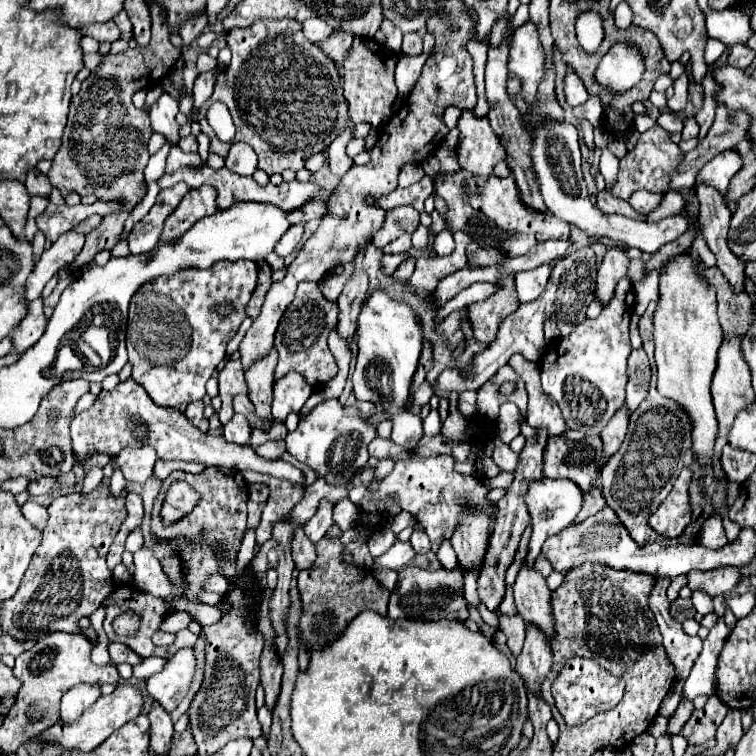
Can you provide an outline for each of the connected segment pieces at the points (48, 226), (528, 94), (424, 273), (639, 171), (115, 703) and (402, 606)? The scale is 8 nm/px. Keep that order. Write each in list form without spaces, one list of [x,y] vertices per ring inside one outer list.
[[[97,200],[91,206],[85,206],[85,204],[77,204],[77,206],[49,204],[45,208],[45,212],[39,218],[35,218],[35,222],[37,222],[37,228],[45,234],[45,238],[55,242],[61,234],[73,230],[85,218],[89,218],[93,214],[107,216],[111,212],[117,212],[117,210],[119,210],[117,202],[101,202],[101,200]]]
[[[527,22],[513,34],[513,46],[509,52],[509,72],[521,78],[523,98],[527,100],[531,110],[535,108],[537,86],[545,74],[543,60],[545,60],[545,52],[537,28],[533,22]]]
[[[463,230],[453,232],[455,241],[455,252],[451,256],[445,258],[417,258],[417,268],[413,272],[413,276],[409,278],[409,286],[413,288],[413,292],[425,296],[427,292],[431,292],[437,282],[457,270],[461,270],[467,264],[467,256],[465,256],[465,246],[471,242],[471,236]]]
[[[653,126],[651,130],[647,130],[639,136],[635,148],[629,150],[627,156],[621,160],[619,180],[611,188],[611,194],[617,198],[623,198],[623,200],[627,200],[639,188],[645,188],[645,190],[655,192],[655,194],[663,194],[681,160],[683,160],[683,152],[679,150],[677,144],[671,142],[671,134],[665,132],[661,126]]]
[[[123,684],[117,686],[113,694],[109,696],[101,696],[91,708],[87,708],[81,718],[77,718],[73,724],[65,724],[65,722],[57,722],[55,726],[47,728],[45,732],[41,732],[41,742],[43,744],[59,744],[63,748],[63,752],[69,750],[77,750],[77,752],[91,752],[93,748],[97,748],[101,742],[105,742],[117,728],[121,728],[127,720],[133,720],[141,714],[143,708],[143,698],[139,694],[139,690],[133,684]]]
[[[407,566],[399,570],[399,582],[389,598],[389,618],[407,620],[461,620],[469,618],[467,600],[463,596],[463,572],[461,566],[453,570],[439,568],[435,572]]]

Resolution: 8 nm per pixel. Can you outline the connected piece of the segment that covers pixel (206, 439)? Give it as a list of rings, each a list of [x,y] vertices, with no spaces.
[[[133,380],[119,382],[119,386],[111,392],[101,392],[89,410],[79,412],[71,422],[71,438],[77,458],[87,458],[93,450],[117,454],[125,446],[149,444],[157,450],[157,456],[161,460],[185,460],[185,462],[201,462],[205,466],[217,466],[217,468],[257,470],[263,474],[271,474],[275,478],[285,478],[289,482],[303,484],[303,474],[295,466],[283,460],[265,460],[257,456],[249,446],[231,444],[225,442],[223,436],[201,432],[185,418],[181,410],[157,406],[147,396],[147,392]]]

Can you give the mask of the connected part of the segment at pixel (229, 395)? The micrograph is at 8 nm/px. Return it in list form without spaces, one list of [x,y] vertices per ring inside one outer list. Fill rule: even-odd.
[[[229,360],[225,364],[225,368],[219,372],[217,376],[219,380],[219,398],[223,402],[221,412],[219,412],[219,420],[223,424],[223,420],[229,420],[233,416],[233,396],[237,394],[245,394],[247,392],[247,384],[245,384],[245,376],[243,376],[243,368],[239,362]]]

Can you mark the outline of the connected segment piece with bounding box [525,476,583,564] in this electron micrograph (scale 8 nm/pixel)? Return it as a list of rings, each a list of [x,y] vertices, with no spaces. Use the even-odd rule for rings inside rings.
[[[543,476],[541,480],[529,482],[529,490],[525,492],[525,504],[529,510],[529,518],[531,518],[529,560],[533,564],[535,558],[541,554],[541,546],[543,546],[545,538],[559,534],[563,528],[567,528],[575,520],[575,516],[579,514],[581,504],[583,504],[583,492],[571,480],[551,480],[551,478]]]

